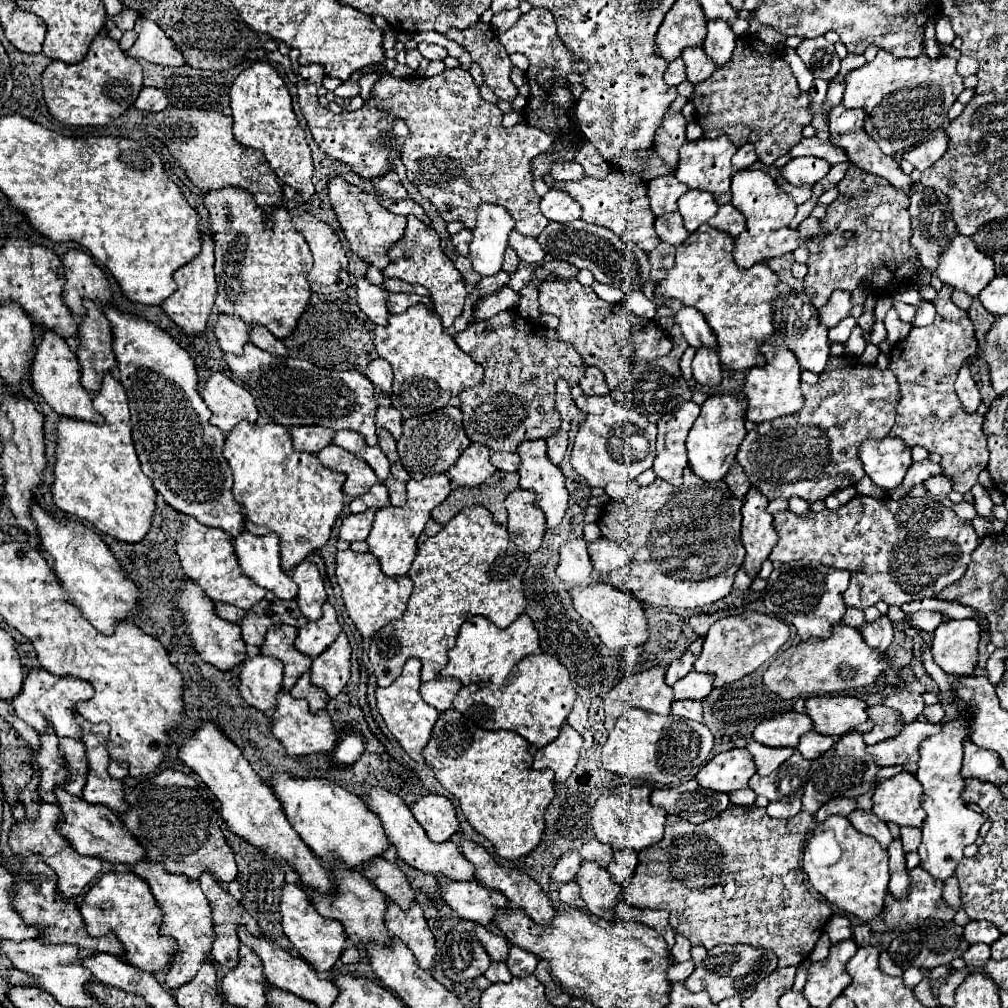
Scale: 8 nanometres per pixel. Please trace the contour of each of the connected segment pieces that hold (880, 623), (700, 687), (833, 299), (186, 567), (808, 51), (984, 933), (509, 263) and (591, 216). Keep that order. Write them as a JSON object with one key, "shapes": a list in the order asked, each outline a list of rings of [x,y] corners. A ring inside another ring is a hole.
{"shapes":[[[[879,617],[873,623],[861,627],[865,643],[877,651],[887,651],[893,641],[893,623],[887,617]]],[[[697,671],[687,673],[673,685],[675,699],[705,699],[711,689],[713,689],[713,677]]],[[[845,291],[831,293],[829,301],[819,309],[819,321],[823,321],[823,325],[827,325],[827,327],[833,327],[849,315],[851,307],[853,305],[851,305],[851,295],[849,293],[845,293]]],[[[183,517],[181,521],[183,525],[175,537],[175,551],[181,559],[181,569],[185,577],[195,581],[211,601],[229,603],[247,611],[265,597],[267,591],[255,585],[249,577],[241,573],[241,567],[237,565],[237,555],[233,549],[233,539],[229,537],[229,533],[217,527],[201,525],[193,517]]],[[[825,37],[815,39],[803,39],[797,47],[797,55],[803,59],[807,69],[821,79],[831,81],[831,77],[839,71],[839,57],[831,43],[825,41]]],[[[971,921],[967,927],[965,927],[965,939],[973,945],[973,943],[987,943],[987,945],[993,945],[997,939],[1001,937],[999,929],[989,923],[989,921]]],[[[505,249],[505,259],[503,259],[503,271],[505,273],[513,273],[515,269],[517,269],[517,265],[519,265],[519,257],[517,257],[517,253],[513,251],[513,249]]],[[[649,149],[645,153],[639,153],[635,159],[627,160],[627,157],[622,157],[618,162],[609,163],[609,175],[605,179],[595,179],[585,175],[585,179],[581,181],[557,183],[557,189],[569,193],[583,207],[583,219],[587,223],[603,225],[613,233],[617,233],[625,245],[633,243],[645,253],[649,253],[661,241],[653,229],[655,217],[649,209],[647,185],[653,177],[669,173],[669,167],[665,167],[661,157],[657,157],[655,149]]]]}

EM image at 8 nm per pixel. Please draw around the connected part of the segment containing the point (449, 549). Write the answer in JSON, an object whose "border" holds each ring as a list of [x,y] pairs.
{"border":[[[473,505],[459,511],[437,535],[429,537],[425,543],[419,545],[417,557],[409,569],[409,577],[413,579],[415,589],[403,617],[387,623],[383,629],[379,629],[371,637],[369,659],[371,659],[373,673],[377,677],[377,683],[381,687],[391,685],[399,677],[405,661],[411,657],[417,657],[423,663],[421,681],[437,679],[437,675],[449,661],[449,649],[453,649],[459,627],[465,623],[467,617],[481,615],[489,619],[491,623],[495,623],[497,627],[507,629],[525,611],[525,605],[527,605],[525,593],[523,593],[523,573],[527,565],[529,565],[527,557],[509,539],[509,531],[493,523],[491,513],[483,505]]]}

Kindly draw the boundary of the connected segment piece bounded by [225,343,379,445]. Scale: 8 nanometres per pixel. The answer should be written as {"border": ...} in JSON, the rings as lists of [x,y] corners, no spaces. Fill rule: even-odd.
{"border":[[[245,345],[241,355],[225,353],[227,367],[237,375],[237,379],[261,401],[263,409],[279,425],[321,425],[329,429],[351,429],[365,437],[369,445],[377,443],[375,435],[375,413],[377,401],[371,381],[351,369],[351,371],[329,371],[319,369],[305,359],[277,357],[257,349],[255,345]]]}

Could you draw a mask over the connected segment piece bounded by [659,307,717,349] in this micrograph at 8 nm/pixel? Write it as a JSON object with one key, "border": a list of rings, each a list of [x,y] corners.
{"border":[[[687,307],[687,309],[677,311],[673,319],[669,319],[669,317],[659,319],[659,325],[663,329],[669,329],[669,323],[681,325],[681,331],[691,347],[695,347],[695,349],[699,349],[701,345],[709,345],[709,349],[717,347],[717,337],[713,337],[713,331],[709,329],[705,317],[701,317],[701,313],[697,313],[697,309]]]}

